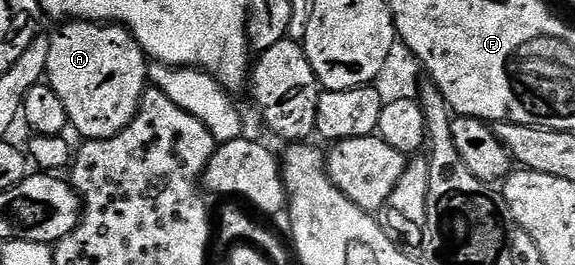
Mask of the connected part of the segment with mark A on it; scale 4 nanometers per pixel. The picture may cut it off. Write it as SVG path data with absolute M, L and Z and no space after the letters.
M74 19L60 25L63 26L49 37L46 84L65 103L70 128L76 129L80 138L109 139L137 115L149 85L149 58L122 25Z

